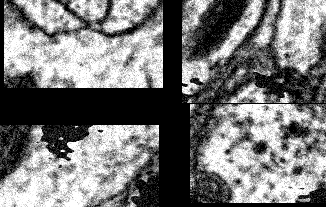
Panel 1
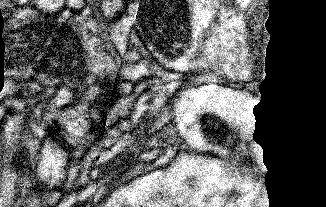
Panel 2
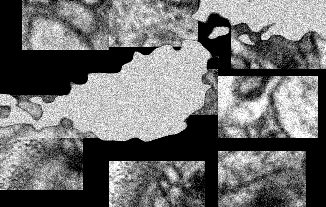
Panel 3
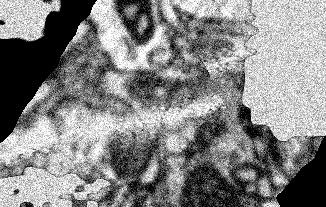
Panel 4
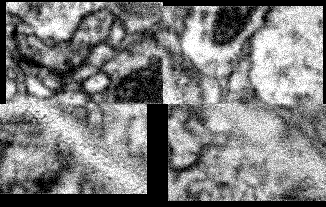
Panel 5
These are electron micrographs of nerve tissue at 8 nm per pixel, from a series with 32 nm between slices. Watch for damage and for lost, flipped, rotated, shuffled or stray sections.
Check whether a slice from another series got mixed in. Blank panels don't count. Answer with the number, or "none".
1

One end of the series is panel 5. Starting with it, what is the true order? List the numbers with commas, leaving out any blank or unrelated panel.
5, 4, 3, 2

